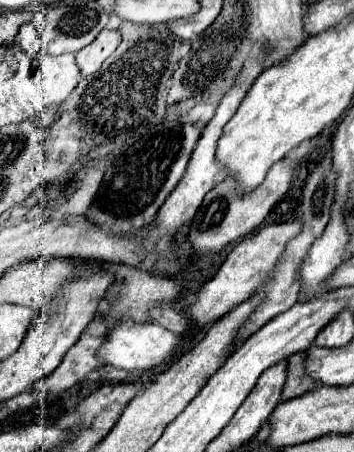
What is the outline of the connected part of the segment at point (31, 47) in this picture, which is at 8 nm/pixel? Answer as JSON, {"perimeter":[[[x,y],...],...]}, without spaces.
{"perimeter":[[[26,23],[20,27],[20,33],[16,35],[16,45],[20,45],[28,57],[34,61],[38,57],[38,53],[42,51],[42,41],[40,41],[40,35],[38,35],[38,29],[32,25],[32,23]]]}

